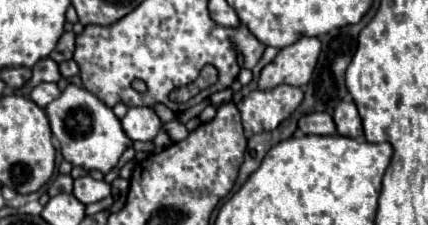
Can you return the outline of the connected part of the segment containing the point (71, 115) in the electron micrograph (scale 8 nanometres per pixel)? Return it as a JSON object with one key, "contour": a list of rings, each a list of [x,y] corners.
{"contour":[[[69,85],[59,99],[45,107],[45,111],[51,123],[51,131],[61,145],[61,153],[71,165],[83,167],[87,171],[109,173],[117,165],[125,149],[133,145],[133,141],[123,131],[121,121],[115,117],[113,109],[107,107],[85,87]]]}

